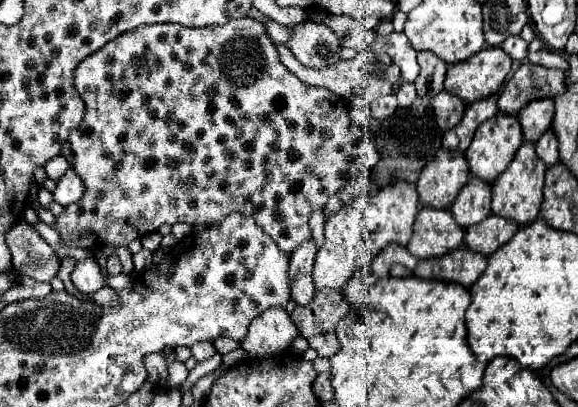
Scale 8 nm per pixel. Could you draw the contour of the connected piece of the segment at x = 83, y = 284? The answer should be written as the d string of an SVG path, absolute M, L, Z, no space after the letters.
M85 258L85 260L79 260L75 270L71 272L71 280L75 284L75 288L89 296L97 290L101 290L103 286L111 286L115 290L121 290L125 286L129 286L129 276L125 274L119 274L119 276L111 276L111 274L103 274L101 272L101 266L97 264L95 258Z

